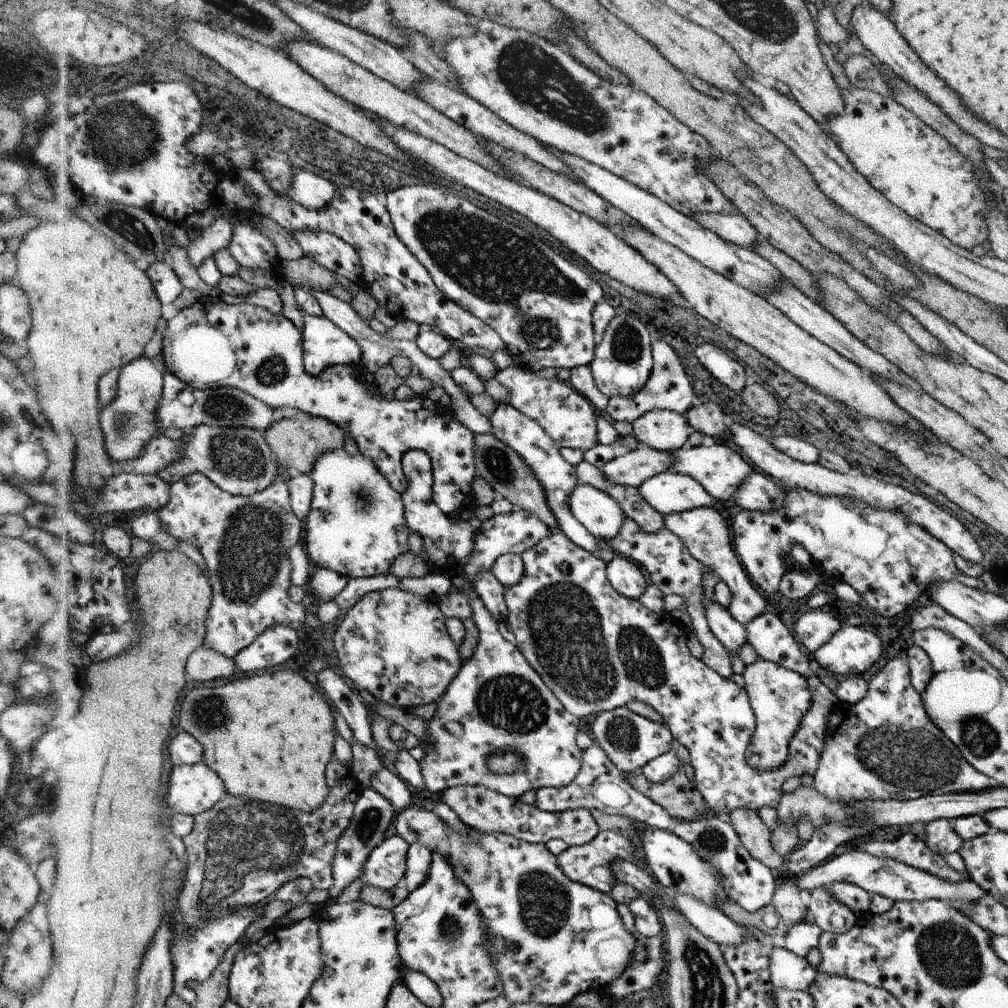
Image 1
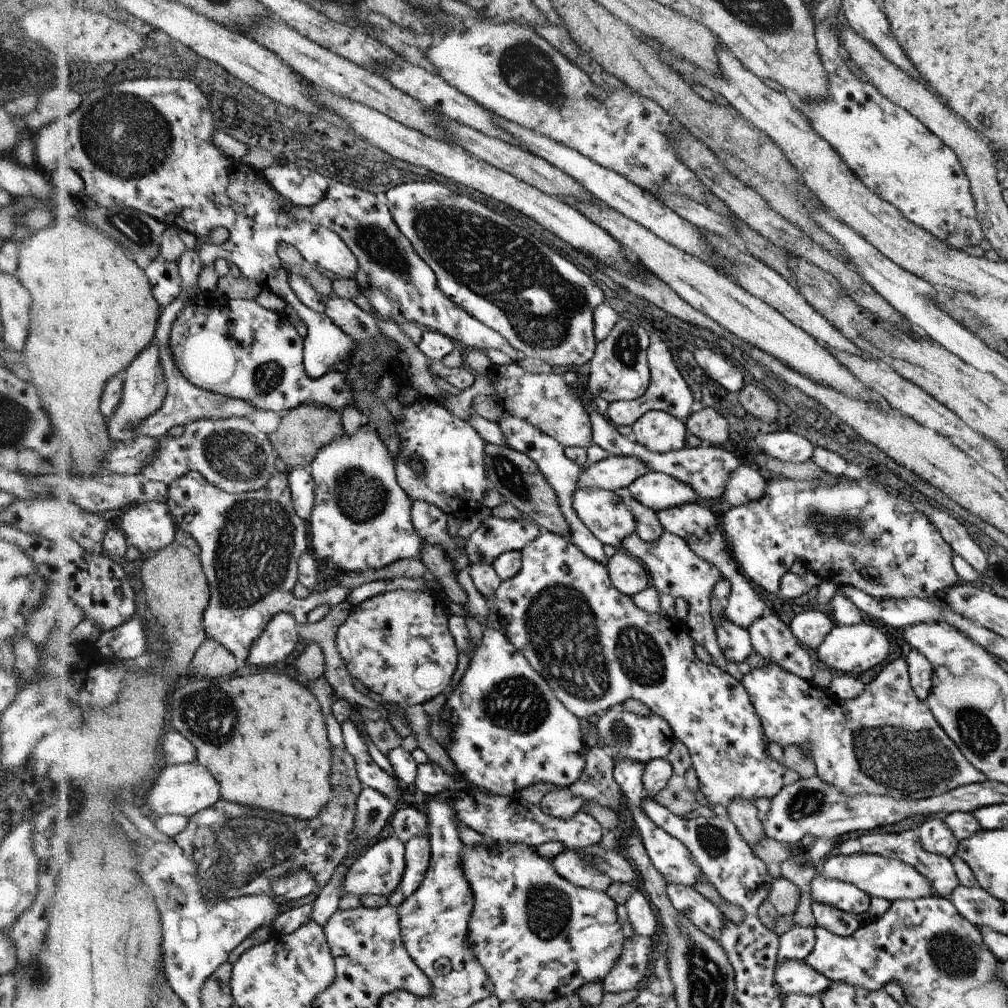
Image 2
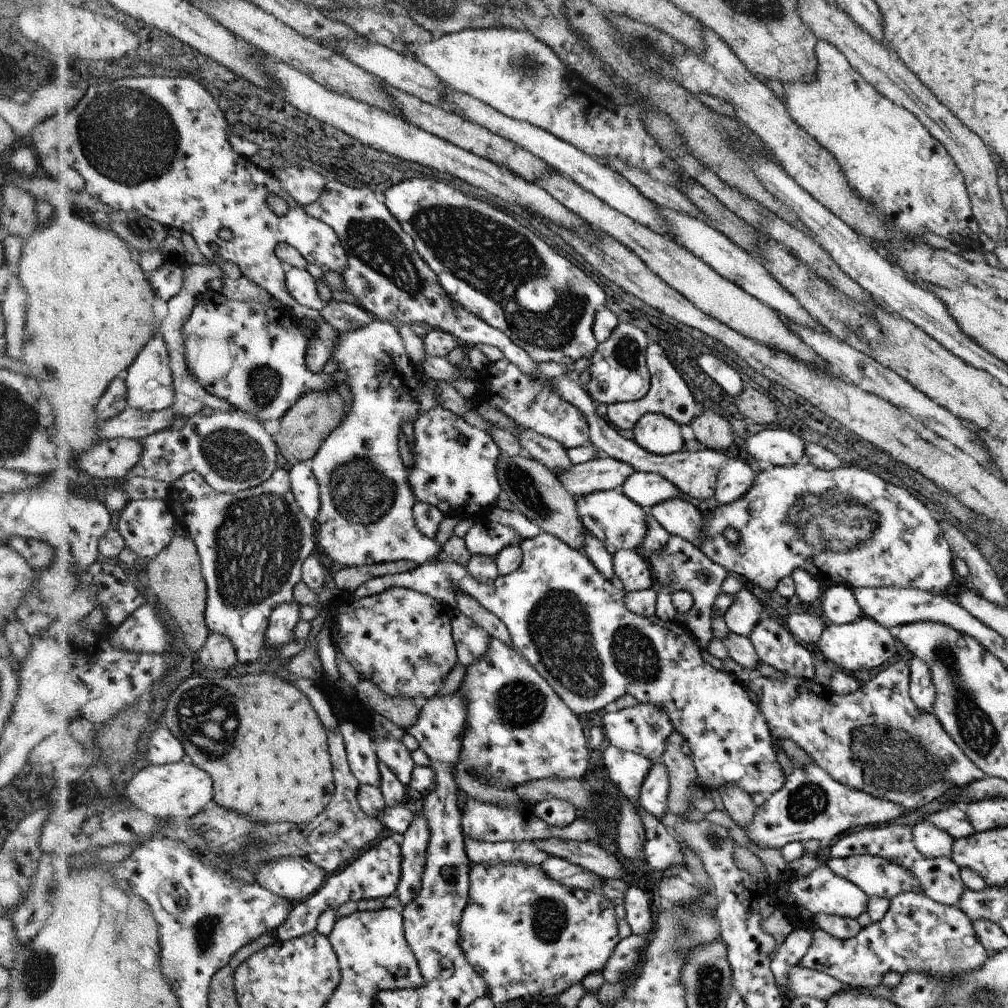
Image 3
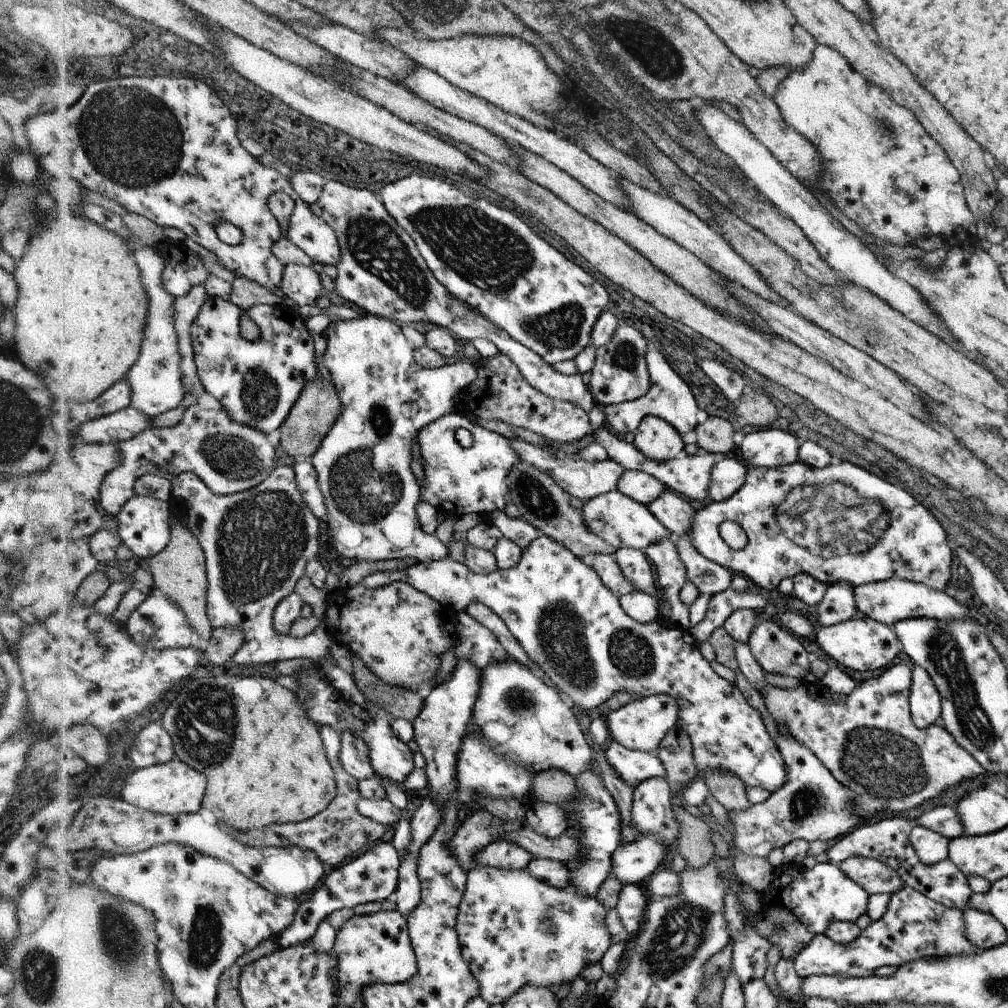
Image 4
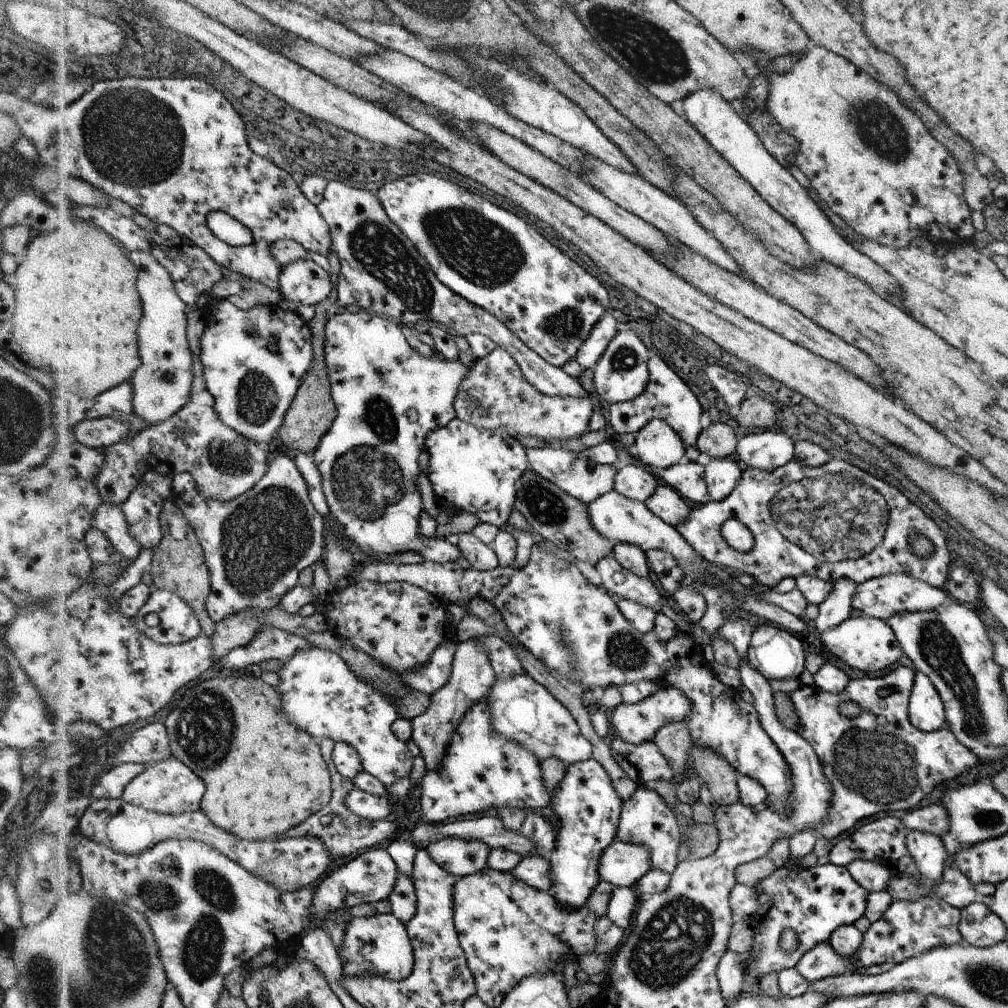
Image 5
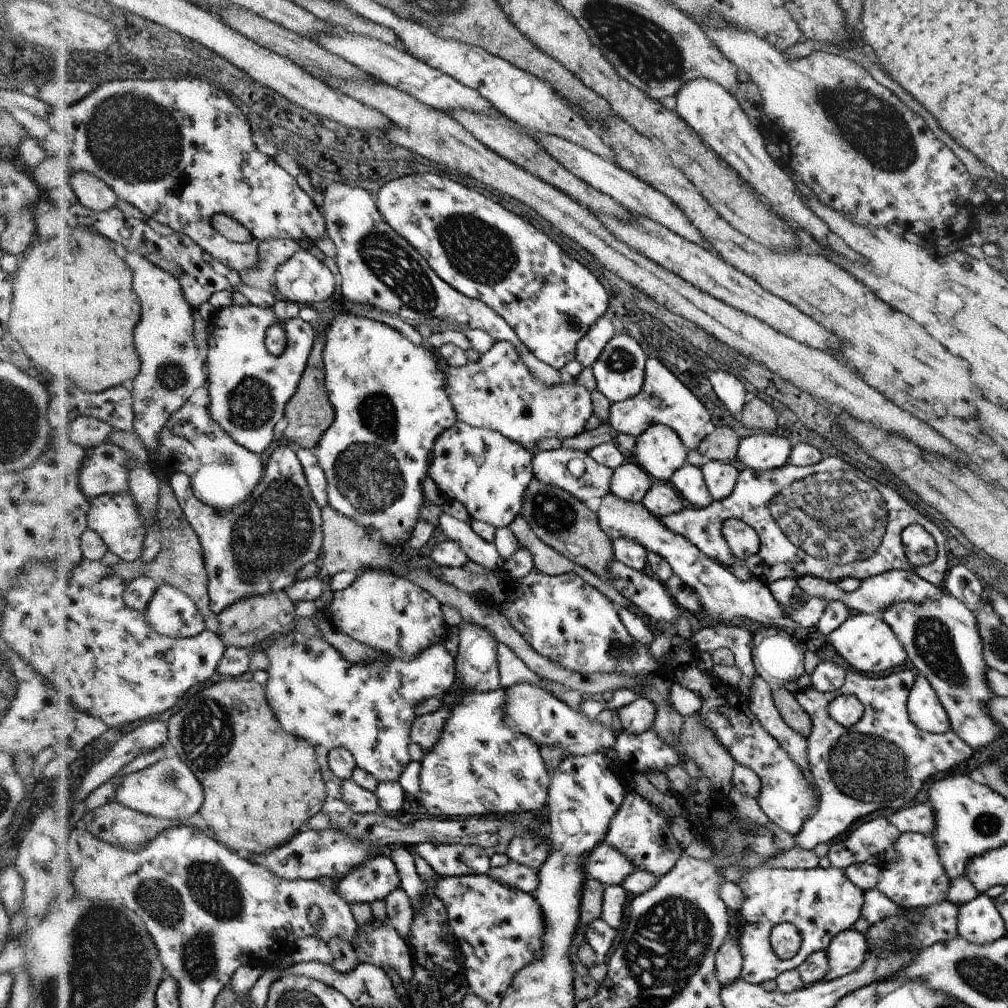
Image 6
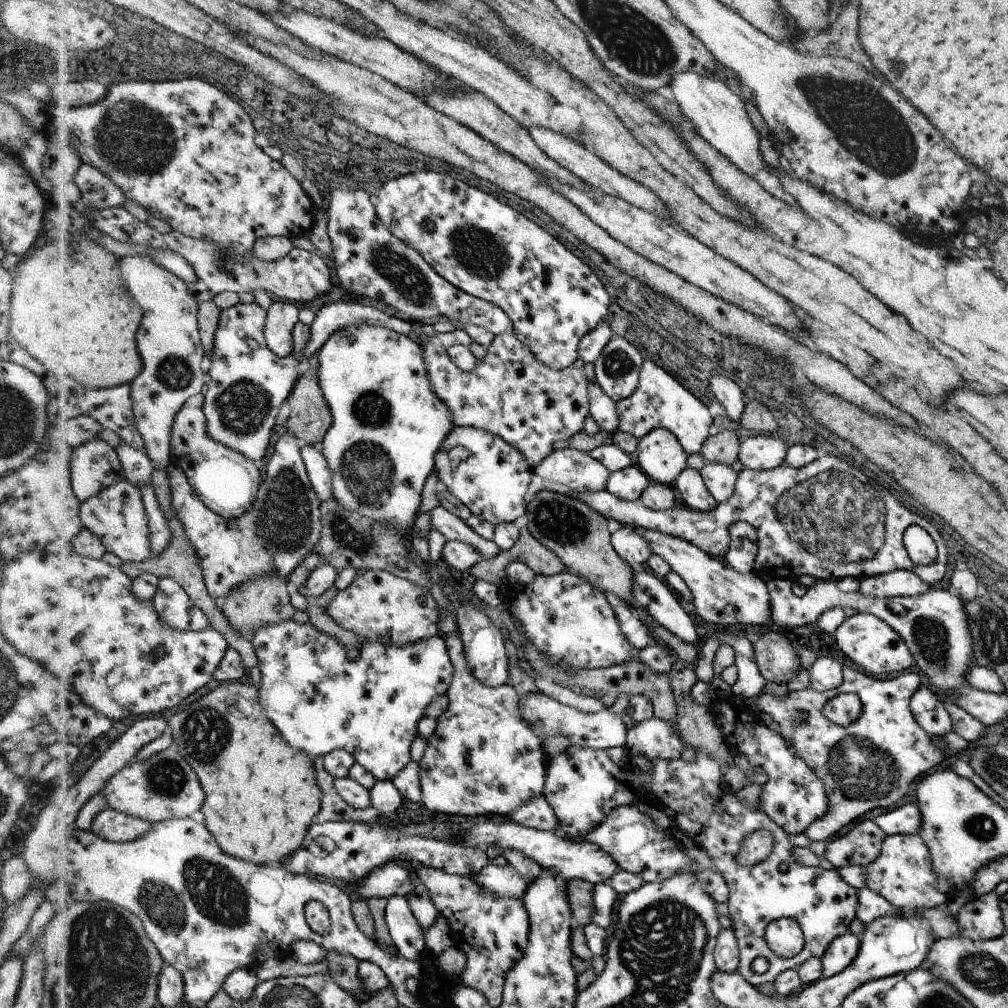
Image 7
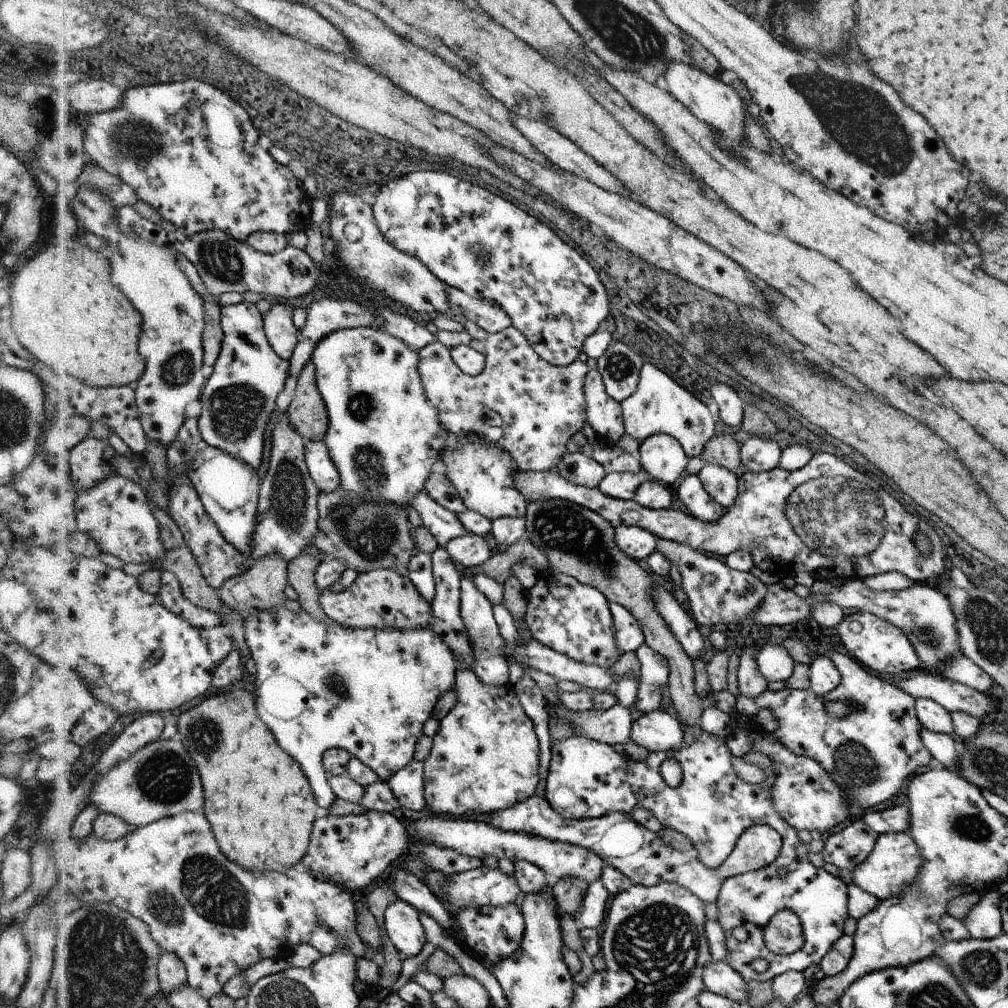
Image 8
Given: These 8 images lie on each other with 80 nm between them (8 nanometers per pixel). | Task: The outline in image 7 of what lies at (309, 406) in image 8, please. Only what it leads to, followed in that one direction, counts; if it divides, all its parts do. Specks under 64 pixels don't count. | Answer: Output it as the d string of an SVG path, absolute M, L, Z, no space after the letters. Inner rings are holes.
M316 354L306 358L305 364L304 374L288 400L292 416L287 428L304 445L320 447L333 424L333 415L321 389L320 364Z

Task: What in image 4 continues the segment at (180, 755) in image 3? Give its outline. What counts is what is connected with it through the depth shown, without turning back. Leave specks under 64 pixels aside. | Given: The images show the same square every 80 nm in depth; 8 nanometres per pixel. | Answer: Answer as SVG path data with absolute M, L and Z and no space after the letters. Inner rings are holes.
M162 722L146 727L138 738L138 744L132 748L132 761L138 769L169 763L178 758L176 742Z

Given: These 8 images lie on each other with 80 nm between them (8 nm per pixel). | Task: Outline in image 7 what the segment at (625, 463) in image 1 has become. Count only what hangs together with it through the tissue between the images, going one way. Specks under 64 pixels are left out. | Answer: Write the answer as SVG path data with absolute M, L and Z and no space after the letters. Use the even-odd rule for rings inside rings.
M570 446L542 459L533 472L542 478L546 486L571 491L574 497L604 491L611 473L589 453Z

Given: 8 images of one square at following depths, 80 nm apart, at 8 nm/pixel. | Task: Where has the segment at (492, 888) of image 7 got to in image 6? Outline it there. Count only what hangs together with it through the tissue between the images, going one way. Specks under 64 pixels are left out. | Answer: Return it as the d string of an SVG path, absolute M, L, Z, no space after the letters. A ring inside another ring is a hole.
M512 861L503 867L492 867L487 874L527 893L533 893L539 885L539 869L516 861Z

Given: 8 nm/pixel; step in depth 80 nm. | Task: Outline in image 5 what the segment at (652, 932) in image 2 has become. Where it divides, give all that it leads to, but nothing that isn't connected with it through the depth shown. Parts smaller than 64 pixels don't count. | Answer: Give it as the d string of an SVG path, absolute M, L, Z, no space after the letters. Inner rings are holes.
M616 887L609 902L609 919L627 932L632 926L634 913L640 902L638 892L633 887Z

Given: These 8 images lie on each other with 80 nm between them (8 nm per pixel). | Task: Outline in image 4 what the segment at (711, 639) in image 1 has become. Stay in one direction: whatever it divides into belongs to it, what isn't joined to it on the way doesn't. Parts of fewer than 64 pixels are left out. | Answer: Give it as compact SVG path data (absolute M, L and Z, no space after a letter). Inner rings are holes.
M688 535L677 537L675 547L679 559L684 564L687 582L692 582L697 588L698 596L689 606L689 618L686 623L690 627L696 626L704 620L712 596L729 588L732 577L727 568L700 554Z

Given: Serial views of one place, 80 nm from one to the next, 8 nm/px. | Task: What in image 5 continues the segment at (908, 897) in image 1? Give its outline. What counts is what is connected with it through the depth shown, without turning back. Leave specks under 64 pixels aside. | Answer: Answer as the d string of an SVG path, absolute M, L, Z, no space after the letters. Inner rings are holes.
M854 859L845 867L850 876L869 893L886 890L892 878L891 872L885 866L874 861Z

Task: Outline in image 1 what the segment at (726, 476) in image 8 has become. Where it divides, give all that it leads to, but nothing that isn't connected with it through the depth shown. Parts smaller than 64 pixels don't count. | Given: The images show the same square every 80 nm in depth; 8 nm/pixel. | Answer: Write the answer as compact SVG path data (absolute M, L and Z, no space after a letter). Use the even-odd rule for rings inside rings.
M754 470L737 491L734 500L742 509L774 510L784 502L784 489L763 476L759 470Z

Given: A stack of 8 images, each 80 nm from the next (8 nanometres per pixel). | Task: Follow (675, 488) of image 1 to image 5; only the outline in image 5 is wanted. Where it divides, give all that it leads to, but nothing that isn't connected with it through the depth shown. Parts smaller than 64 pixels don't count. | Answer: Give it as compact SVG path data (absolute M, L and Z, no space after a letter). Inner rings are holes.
M626 465L616 473L613 490L626 498L645 503L659 483L650 471L636 465Z

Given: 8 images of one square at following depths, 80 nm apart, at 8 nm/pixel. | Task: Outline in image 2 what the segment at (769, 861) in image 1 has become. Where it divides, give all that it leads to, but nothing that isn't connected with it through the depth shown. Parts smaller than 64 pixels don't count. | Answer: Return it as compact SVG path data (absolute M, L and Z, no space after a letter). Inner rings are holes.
M736 796L728 804L727 810L728 819L736 826L741 838L752 850L755 849L755 844L766 837L764 836L764 828L762 828L759 811L756 809L755 804L750 800L746 800L746 798Z

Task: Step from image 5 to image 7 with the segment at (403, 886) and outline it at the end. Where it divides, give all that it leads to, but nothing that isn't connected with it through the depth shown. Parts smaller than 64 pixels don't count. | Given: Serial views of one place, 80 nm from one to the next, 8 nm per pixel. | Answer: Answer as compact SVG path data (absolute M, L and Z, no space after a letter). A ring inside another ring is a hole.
M406 897L387 898L385 921L398 954L409 961L419 960L425 949L424 930Z

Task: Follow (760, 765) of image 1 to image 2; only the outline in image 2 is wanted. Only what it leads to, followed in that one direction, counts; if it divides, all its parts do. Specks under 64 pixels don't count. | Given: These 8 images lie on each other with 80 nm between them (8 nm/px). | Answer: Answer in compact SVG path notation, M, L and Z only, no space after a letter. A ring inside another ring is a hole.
M900 658L886 664L880 674L865 685L861 694L851 700L837 698L827 688L813 685L780 666L767 662L762 668L754 668L742 678L742 684L750 692L750 700L756 706L766 740L782 748L791 744L809 743L809 750L816 763L818 778L850 794L881 795L895 800L926 800L970 784L980 784L988 778L980 769L966 760L961 749L945 734L928 705L918 700L909 679L908 662Z

